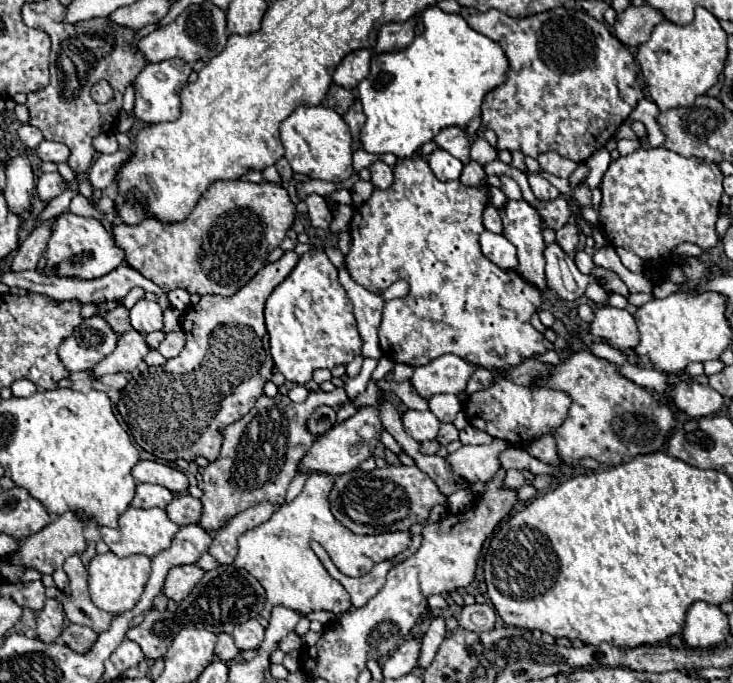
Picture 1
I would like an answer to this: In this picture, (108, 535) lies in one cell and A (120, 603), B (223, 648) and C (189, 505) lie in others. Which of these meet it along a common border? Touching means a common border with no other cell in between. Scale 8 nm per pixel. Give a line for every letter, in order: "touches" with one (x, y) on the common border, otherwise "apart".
A: touches (130, 555)
B: apart
C: touches (171, 519)

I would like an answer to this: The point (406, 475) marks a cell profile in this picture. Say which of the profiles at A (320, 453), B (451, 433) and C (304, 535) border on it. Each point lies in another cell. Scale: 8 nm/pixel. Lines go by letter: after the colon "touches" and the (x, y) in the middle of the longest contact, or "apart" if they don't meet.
A: touches (346, 472)
B: apart
C: touches (347, 527)

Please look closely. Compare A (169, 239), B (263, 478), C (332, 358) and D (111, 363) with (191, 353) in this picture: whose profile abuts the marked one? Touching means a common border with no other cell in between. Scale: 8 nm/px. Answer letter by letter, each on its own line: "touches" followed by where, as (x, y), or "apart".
A: touches (240, 288)
B: touches (233, 423)
C: touches (263, 314)
D: touches (136, 368)

